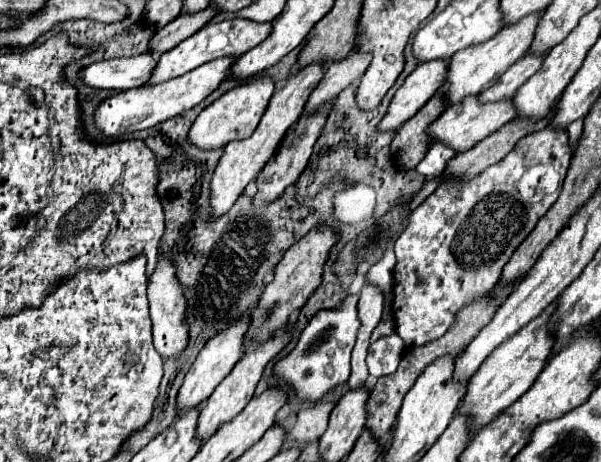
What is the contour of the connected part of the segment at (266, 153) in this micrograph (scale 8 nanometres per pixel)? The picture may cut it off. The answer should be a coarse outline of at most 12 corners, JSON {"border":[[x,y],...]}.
{"border":[[322,65],[292,73],[254,135],[232,141],[212,175],[212,219],[230,211],[274,157]]}

